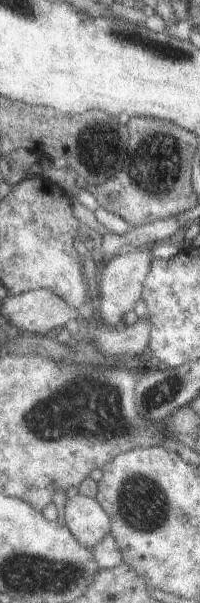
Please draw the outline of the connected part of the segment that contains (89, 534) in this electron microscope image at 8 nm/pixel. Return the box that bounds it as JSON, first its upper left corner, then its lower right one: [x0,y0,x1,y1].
[64,491,111,550]

